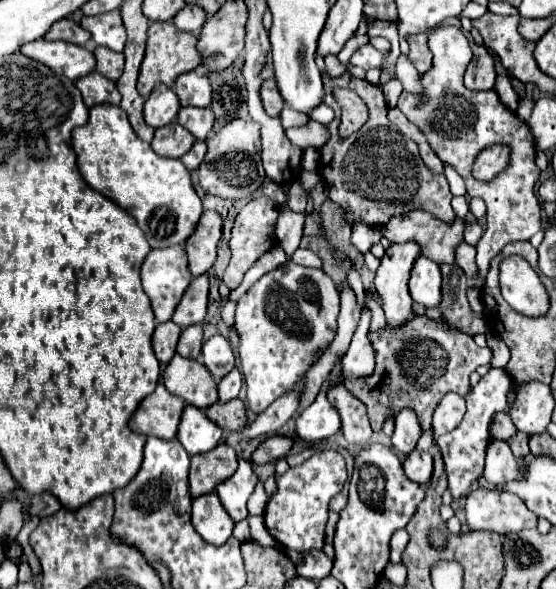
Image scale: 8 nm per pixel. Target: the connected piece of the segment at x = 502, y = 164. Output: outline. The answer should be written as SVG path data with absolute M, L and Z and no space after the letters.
M490 146L480 152L474 164L474 178L492 180L498 172L508 166L508 148L506 146Z

